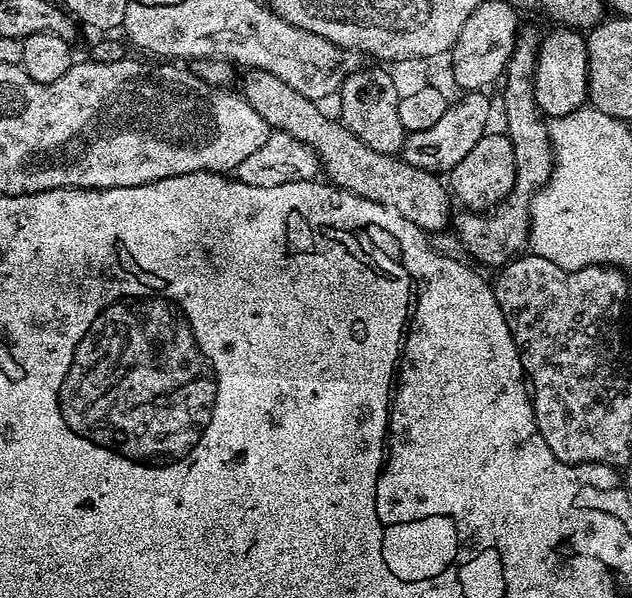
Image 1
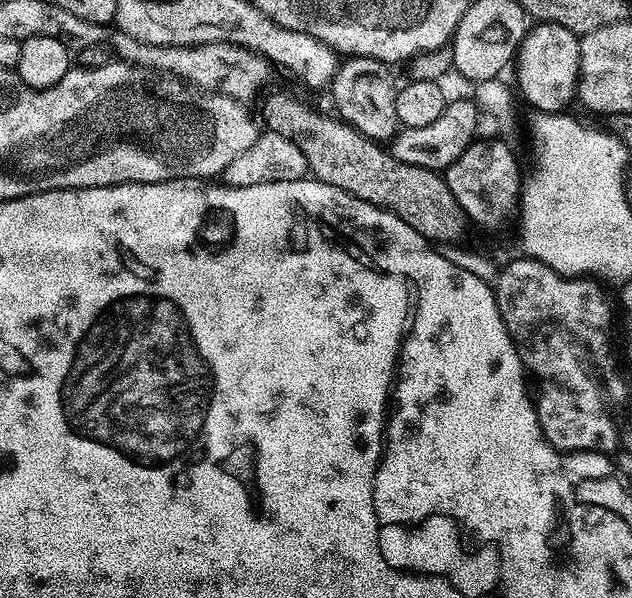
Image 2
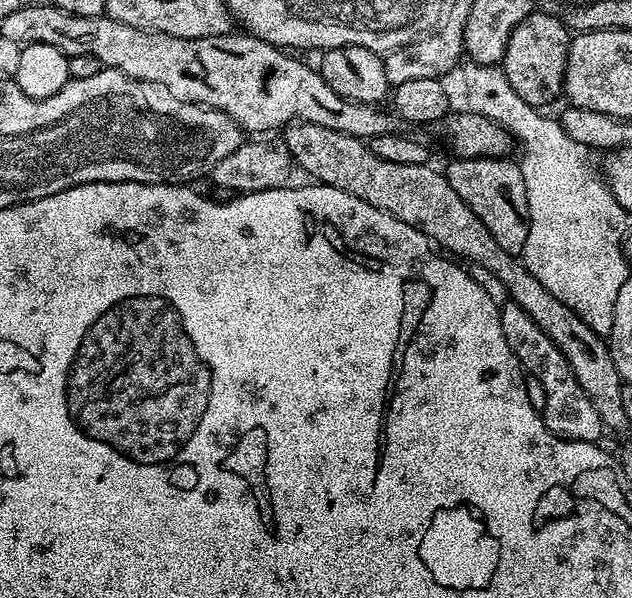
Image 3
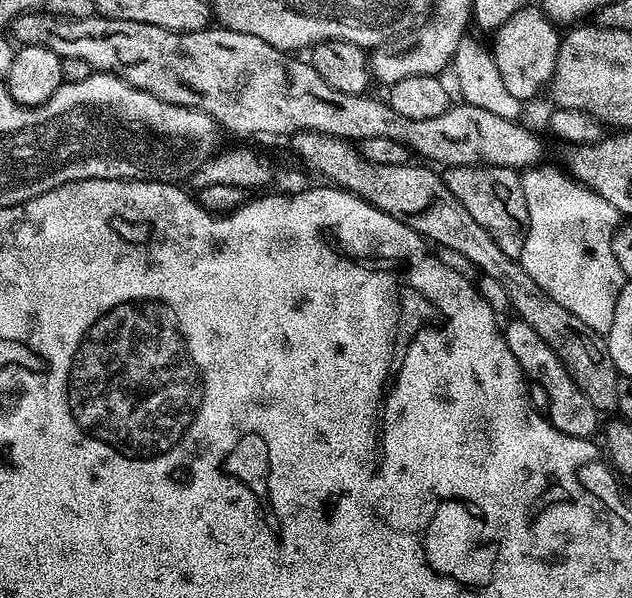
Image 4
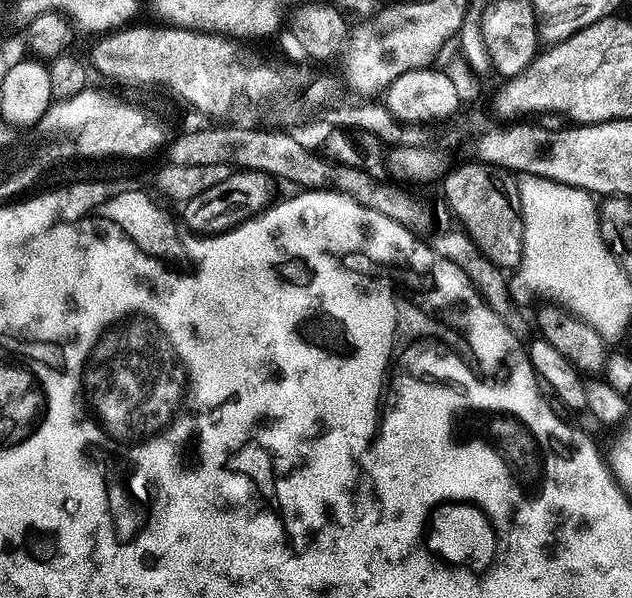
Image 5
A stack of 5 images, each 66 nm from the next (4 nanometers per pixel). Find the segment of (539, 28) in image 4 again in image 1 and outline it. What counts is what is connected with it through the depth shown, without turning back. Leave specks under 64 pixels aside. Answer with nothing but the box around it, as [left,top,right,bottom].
[532,26,588,117]

